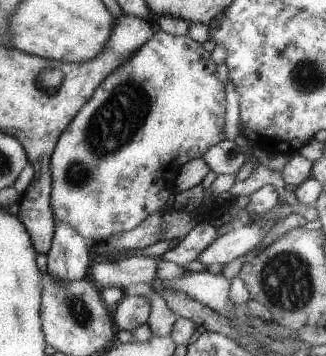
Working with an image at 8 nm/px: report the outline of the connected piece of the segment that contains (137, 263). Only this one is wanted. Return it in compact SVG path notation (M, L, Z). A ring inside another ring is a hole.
M130 256L97 263L89 267L87 277L101 294L108 287L120 292L130 284L148 283L155 277L158 258Z

